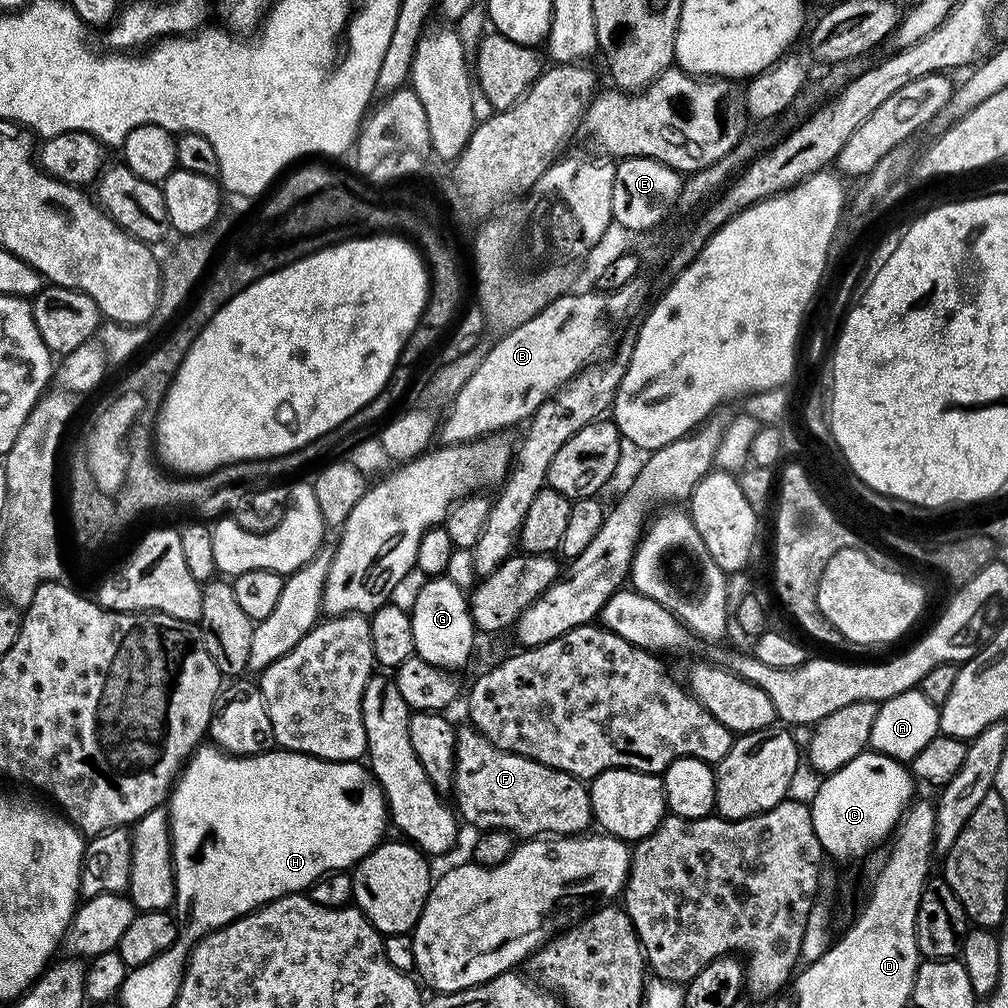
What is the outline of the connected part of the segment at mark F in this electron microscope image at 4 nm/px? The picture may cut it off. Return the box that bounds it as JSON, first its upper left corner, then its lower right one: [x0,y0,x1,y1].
[452,726,593,838]

